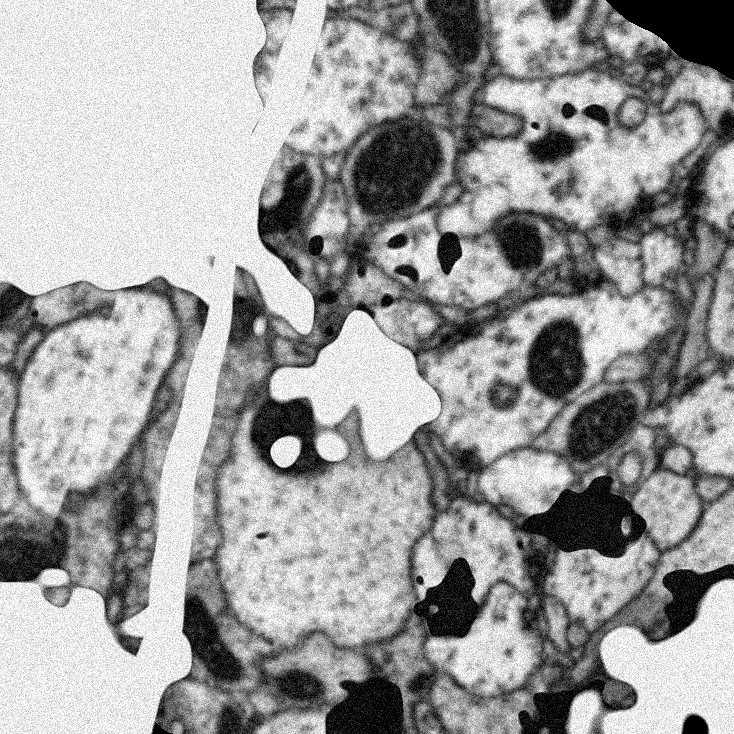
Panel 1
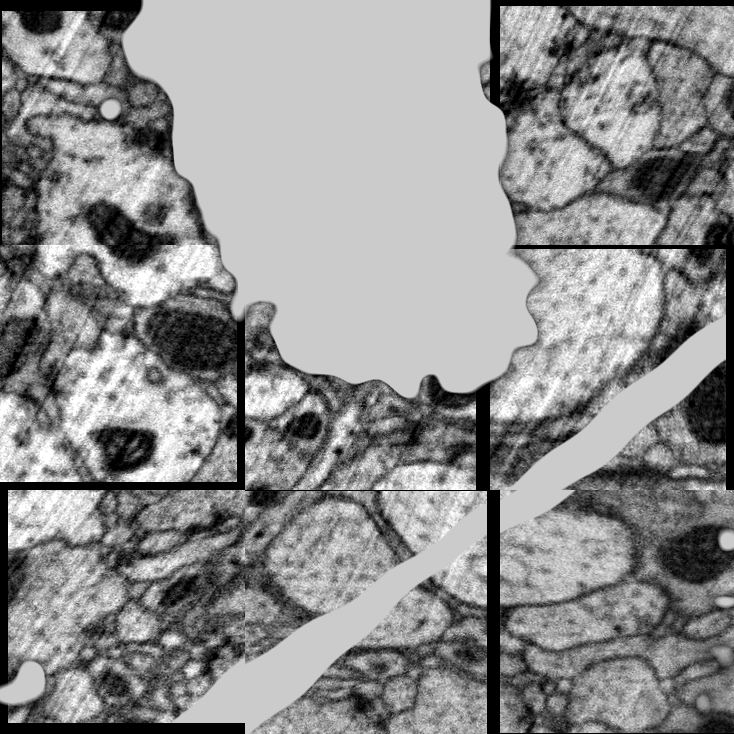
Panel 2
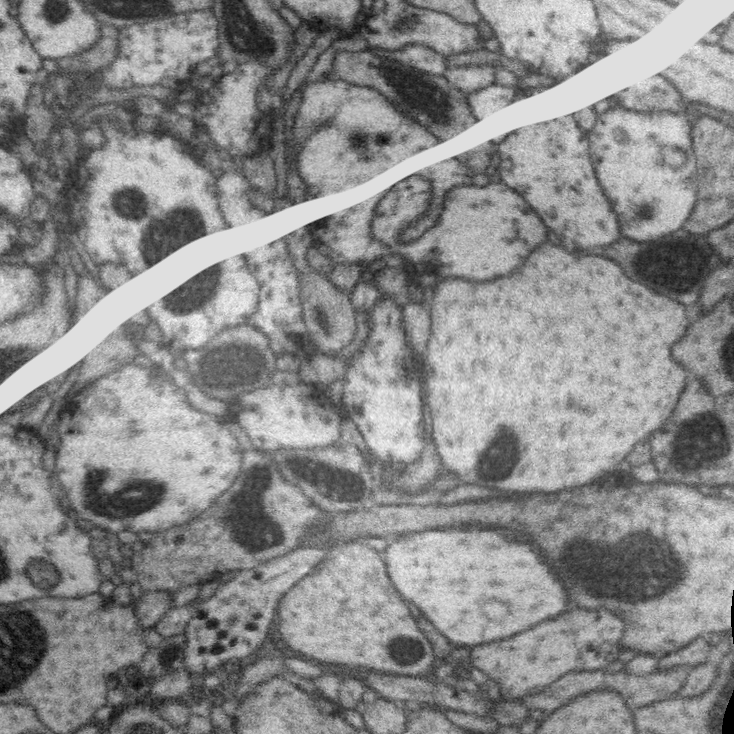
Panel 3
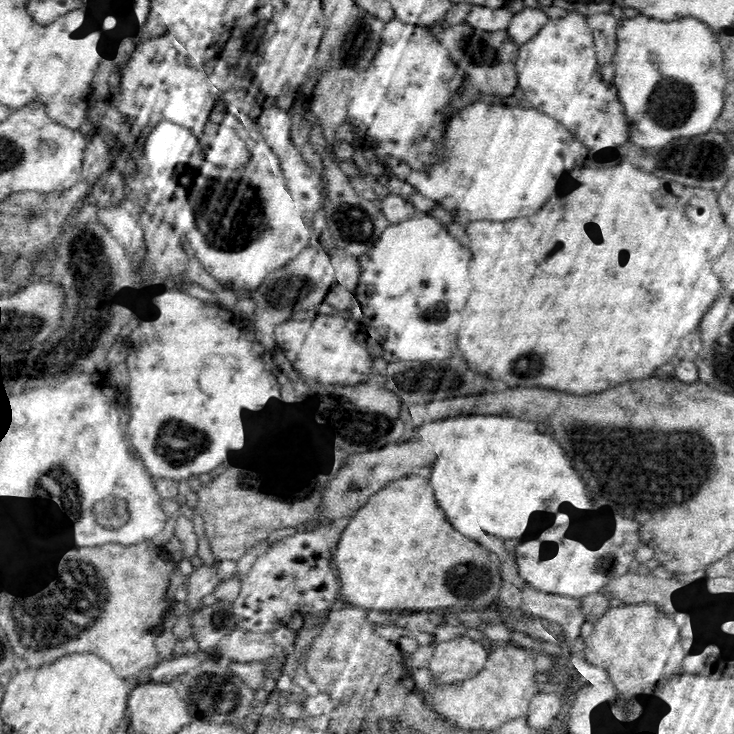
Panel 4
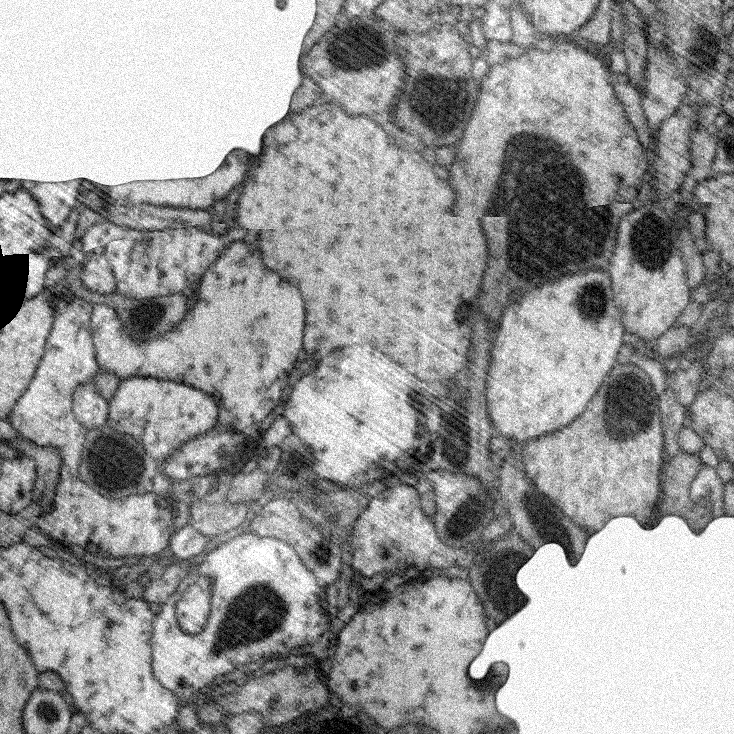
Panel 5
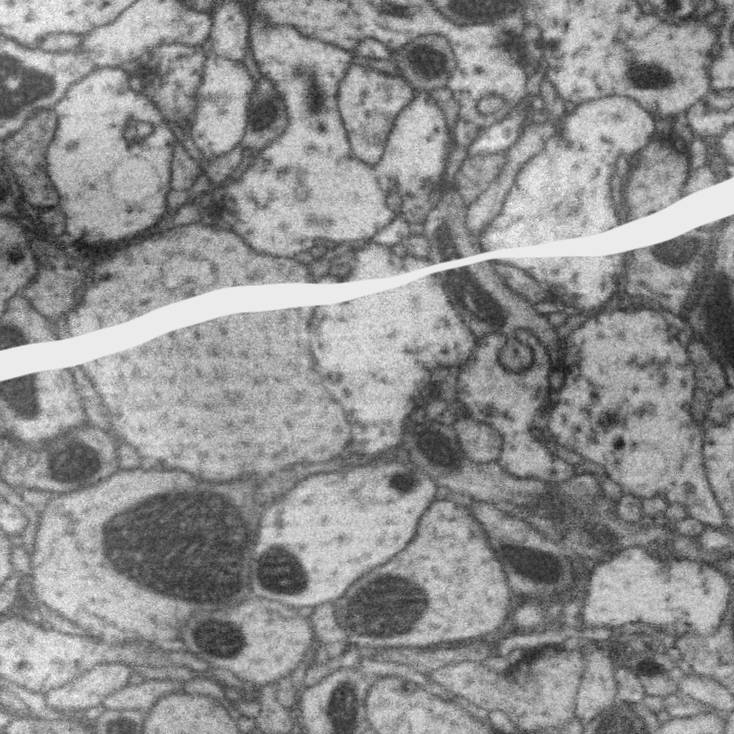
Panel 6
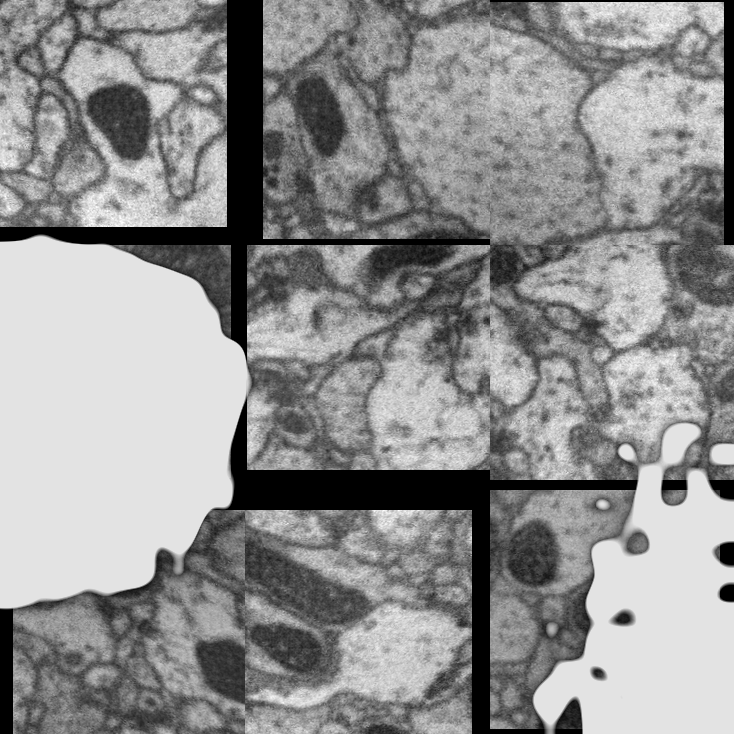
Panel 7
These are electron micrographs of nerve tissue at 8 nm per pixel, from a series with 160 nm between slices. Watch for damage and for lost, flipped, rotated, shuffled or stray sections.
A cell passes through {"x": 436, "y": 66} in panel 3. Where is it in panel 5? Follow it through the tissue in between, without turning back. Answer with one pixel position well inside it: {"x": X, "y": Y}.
{"x": 90, "y": 408}

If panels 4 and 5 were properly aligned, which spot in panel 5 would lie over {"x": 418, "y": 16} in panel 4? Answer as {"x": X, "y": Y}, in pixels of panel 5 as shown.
{"x": 95, "y": 393}

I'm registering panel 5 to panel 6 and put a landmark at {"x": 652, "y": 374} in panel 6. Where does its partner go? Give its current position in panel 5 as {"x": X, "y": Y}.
{"x": 390, "y": 686}

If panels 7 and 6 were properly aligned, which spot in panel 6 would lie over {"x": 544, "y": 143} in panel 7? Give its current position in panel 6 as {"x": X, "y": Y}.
{"x": 278, "y": 371}

